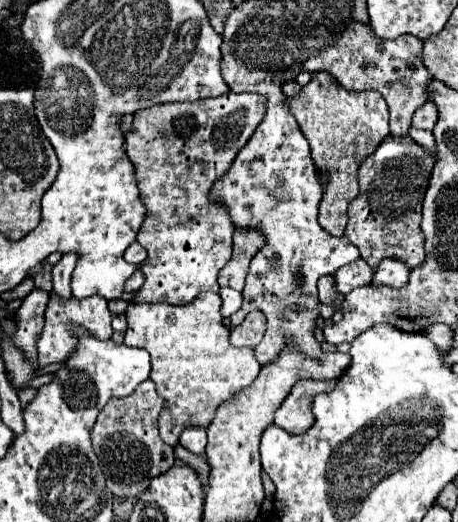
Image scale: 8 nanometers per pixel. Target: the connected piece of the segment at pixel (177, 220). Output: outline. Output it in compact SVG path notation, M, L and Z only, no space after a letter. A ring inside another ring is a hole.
M227 93L197 103L165 103L133 115L133 123L127 133L127 155L137 169L141 197L147 207L147 219L137 235L137 241L147 249L149 255L141 265L145 283L137 293L133 293L131 303L187 305L189 295L219 291L217 273L231 259L235 225L227 211L209 199L209 191L213 183L227 173L235 155L249 141L263 117L265 97L257 93Z

